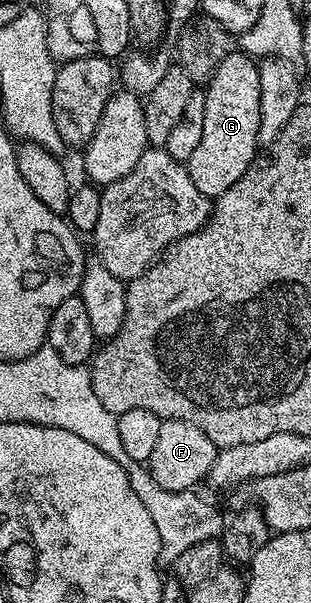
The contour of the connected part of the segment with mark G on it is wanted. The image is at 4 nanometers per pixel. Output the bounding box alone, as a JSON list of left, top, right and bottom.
[184,53,260,201]

